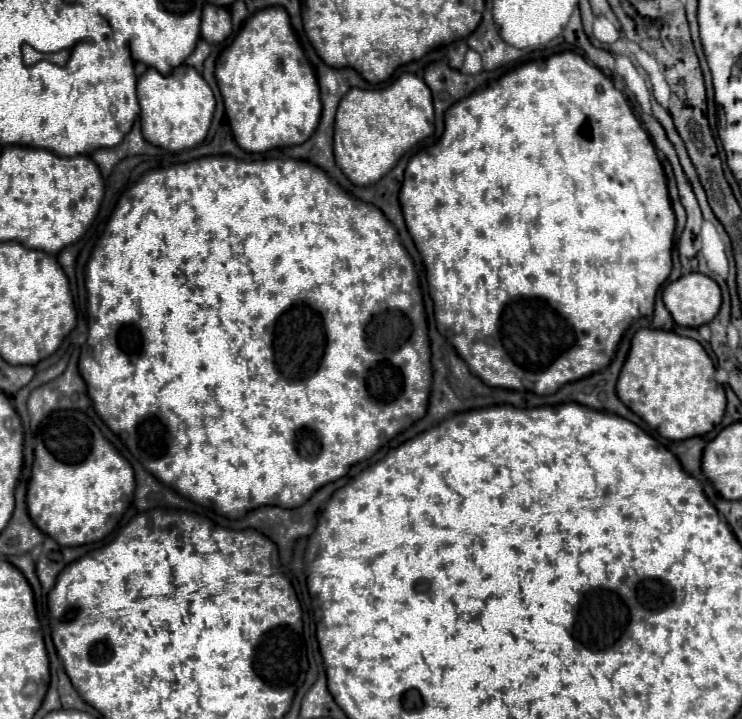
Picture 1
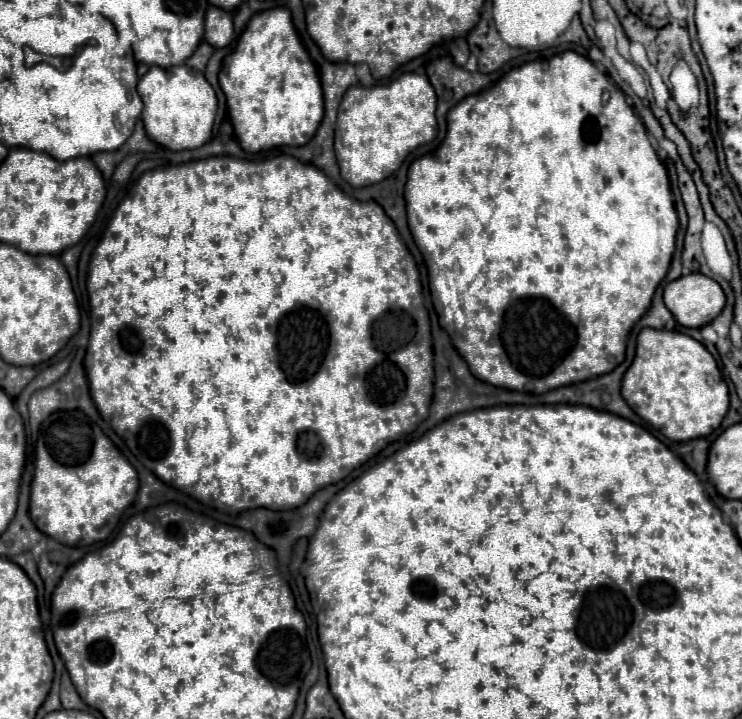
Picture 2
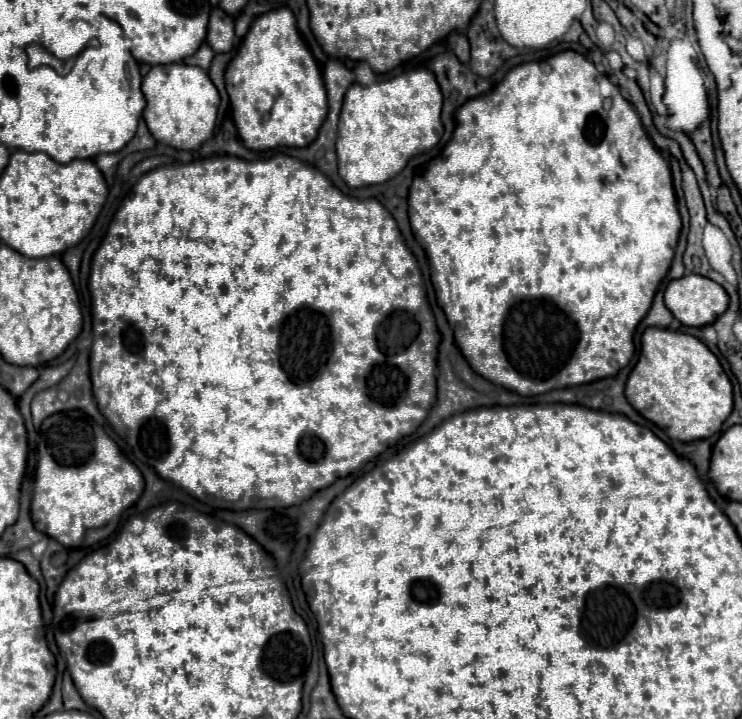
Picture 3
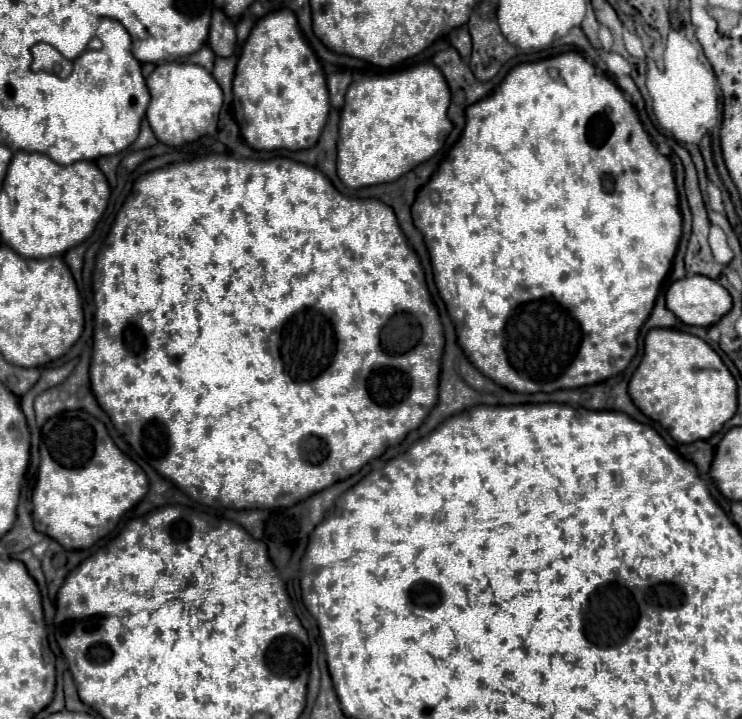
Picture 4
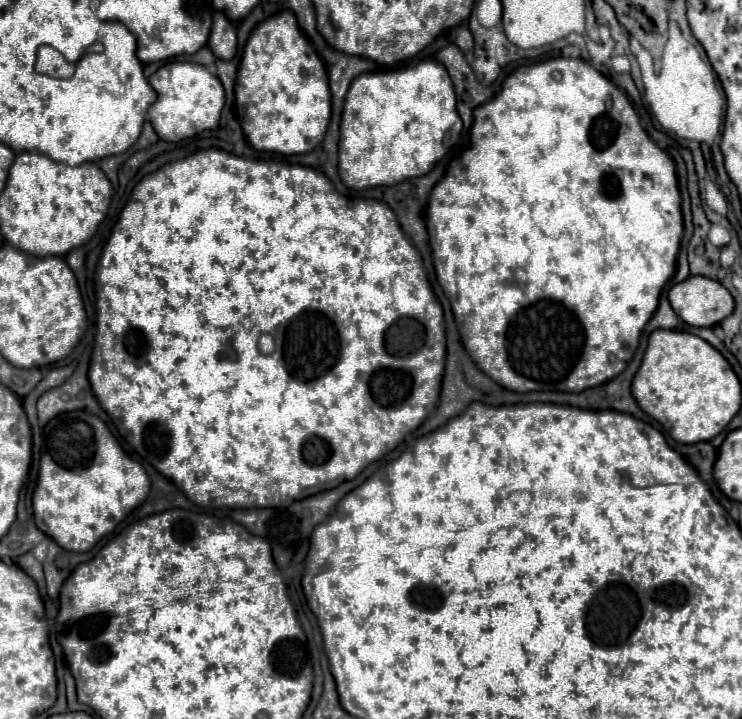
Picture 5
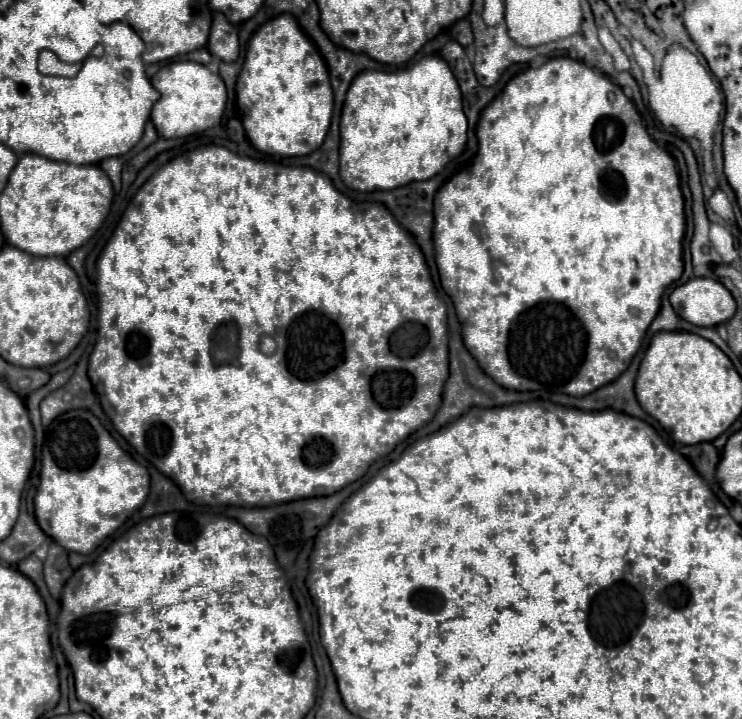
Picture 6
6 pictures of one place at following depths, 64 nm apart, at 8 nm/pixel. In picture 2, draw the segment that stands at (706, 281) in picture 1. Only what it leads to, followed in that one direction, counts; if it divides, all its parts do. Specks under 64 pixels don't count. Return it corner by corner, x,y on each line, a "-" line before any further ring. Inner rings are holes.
704,274
680,276
664,288
664,304
682,326
702,328
724,308
726,296
718,282

